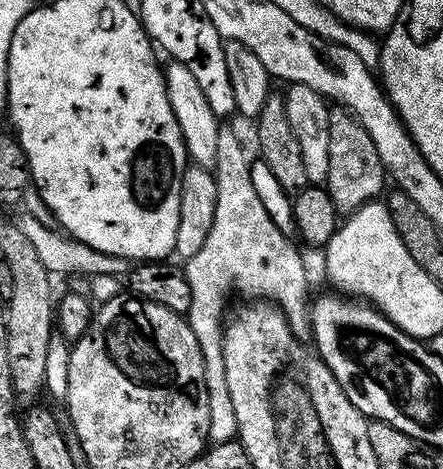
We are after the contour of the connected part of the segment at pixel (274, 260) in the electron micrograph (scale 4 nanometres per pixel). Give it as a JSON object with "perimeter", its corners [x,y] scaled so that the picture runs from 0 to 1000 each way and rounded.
{"perimeter":[[[515,269],[501,271],[490,322],[490,429],[485,473],[467,516],[438,546],[415,557],[422,601],[431,606],[431,652],[422,680],[463,774],[463,821],[476,866],[472,934],[481,947],[508,947],[535,930],[530,872],[521,866],[521,840],[512,840],[512,806],[503,772],[503,678],[508,629],[528,614],[555,623],[555,633],[589,644],[614,644],[634,659],[668,716],[700,714],[698,661],[702,608],[688,582],[682,539],[670,539],[655,505],[621,482],[603,448],[594,443],[562,369],[567,333],[553,326],[544,299]]]}

